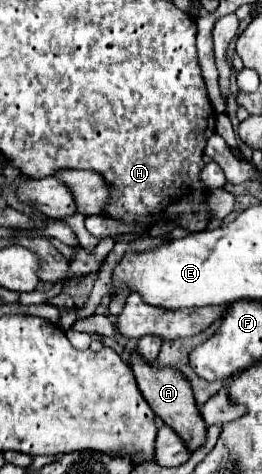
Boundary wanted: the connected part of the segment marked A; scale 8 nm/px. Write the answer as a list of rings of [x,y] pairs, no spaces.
[[[132,353],[132,371],[134,377],[138,381],[138,387],[144,395],[144,399],[148,401],[148,405],[152,407],[152,411],[168,425],[172,427],[178,437],[182,437],[182,441],[186,443],[188,451],[194,453],[198,447],[202,447],[206,443],[206,423],[196,407],[194,395],[192,395],[192,387],[190,383],[176,371],[176,369],[160,369],[154,365],[148,365],[138,353]]]

